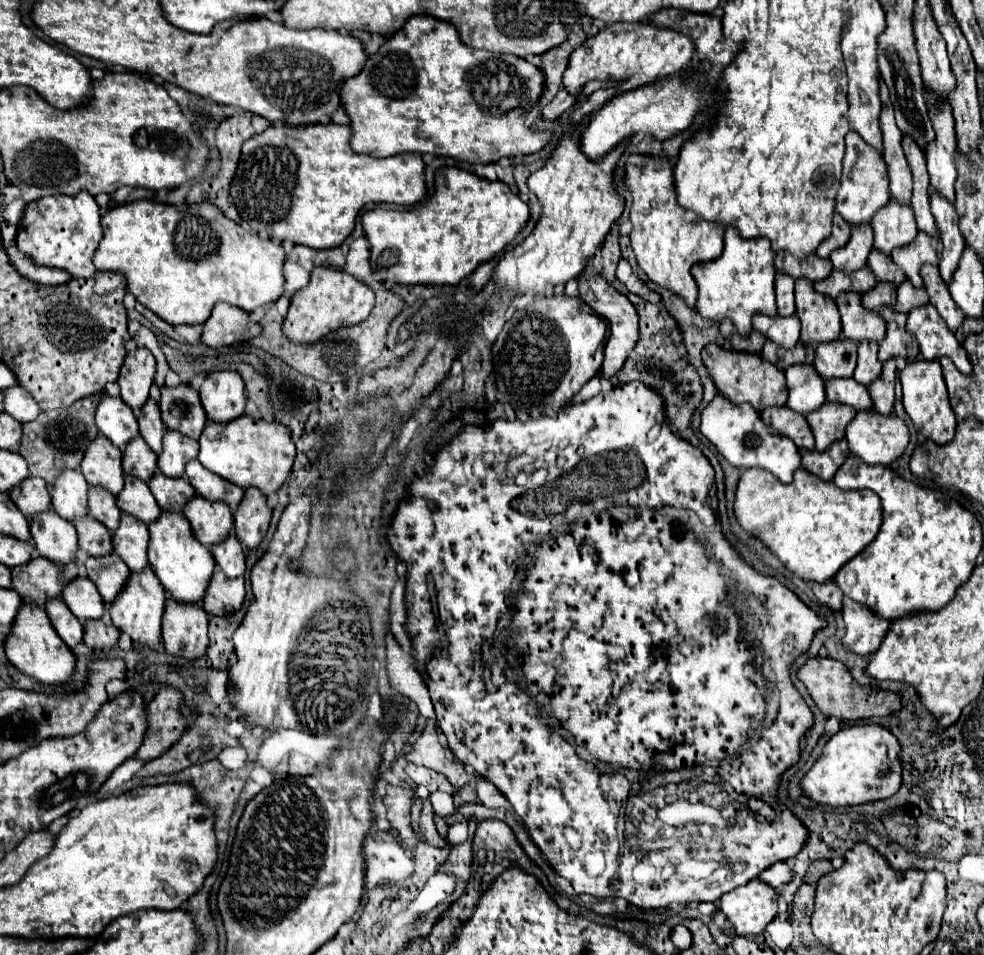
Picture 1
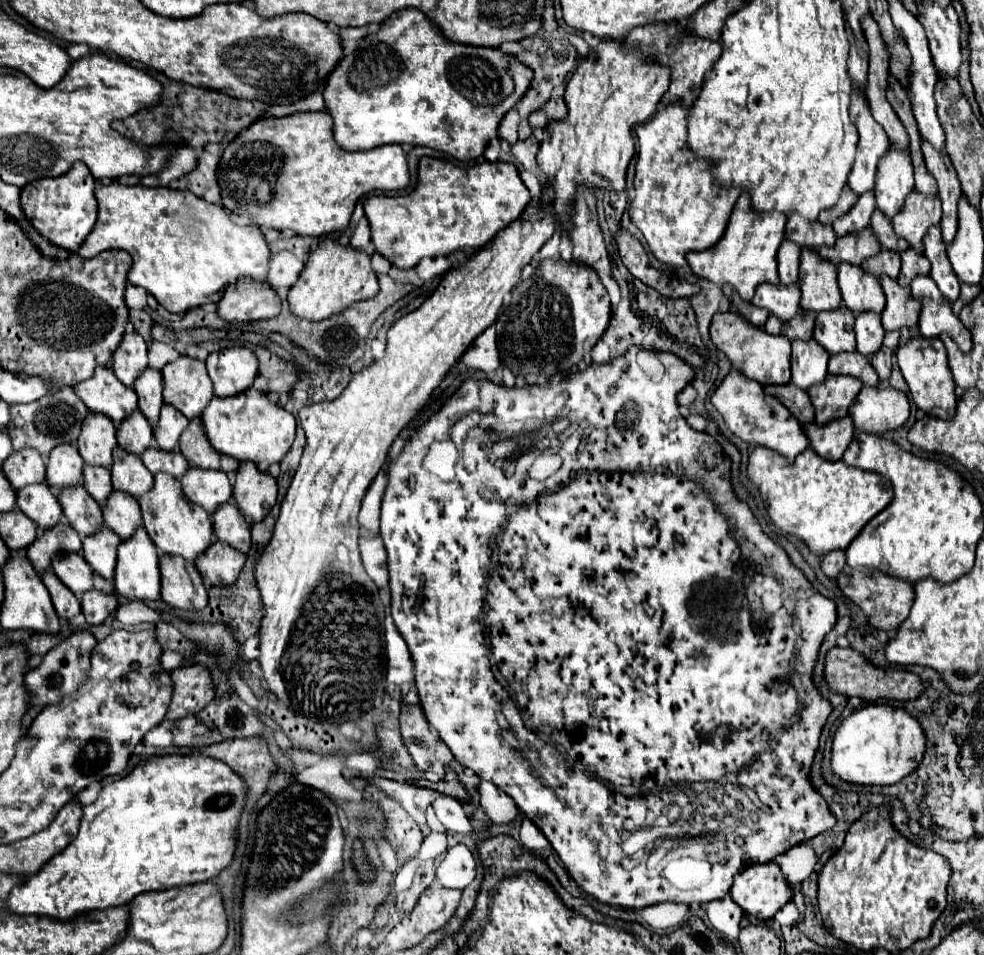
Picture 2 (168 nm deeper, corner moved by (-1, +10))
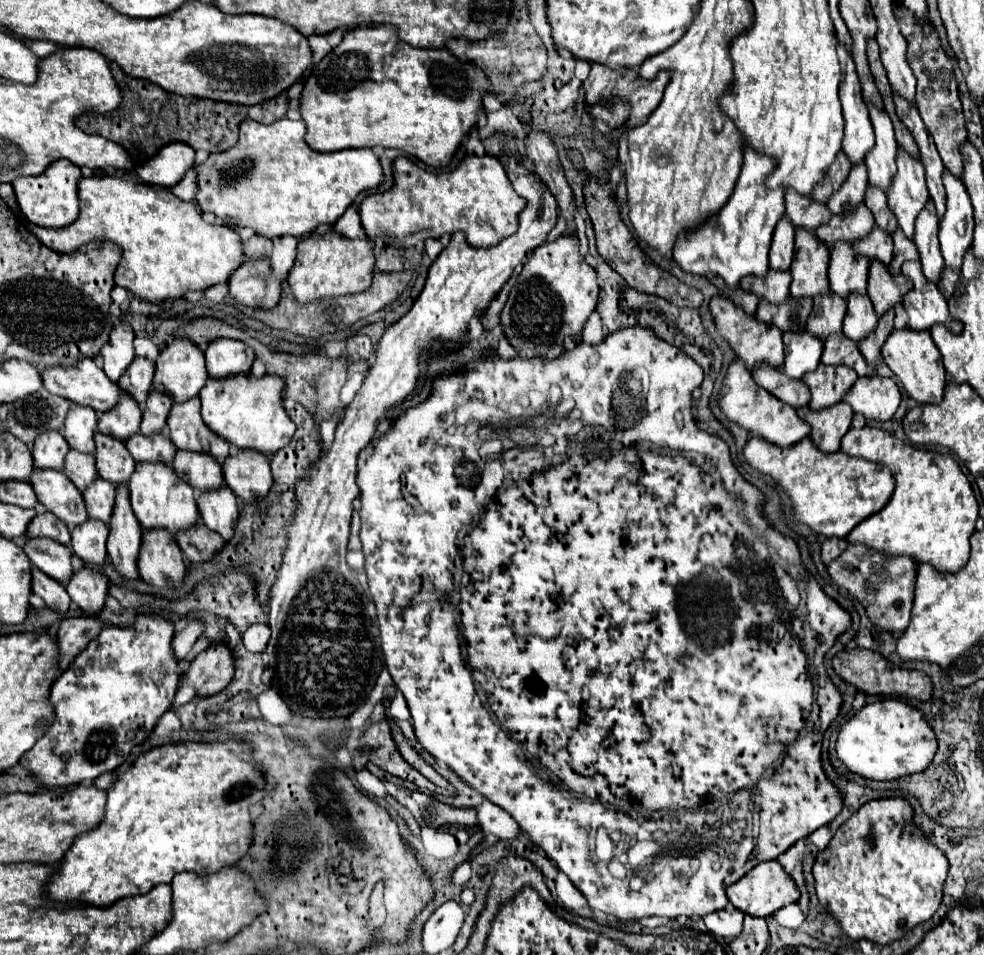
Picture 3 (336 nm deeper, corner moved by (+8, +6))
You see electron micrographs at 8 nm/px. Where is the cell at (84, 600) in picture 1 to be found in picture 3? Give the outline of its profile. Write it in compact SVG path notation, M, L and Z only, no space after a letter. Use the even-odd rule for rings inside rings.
M28 540L24 542L24 552L30 562L40 568L50 578L66 584L72 576L70 550L64 544L56 544L56 540Z

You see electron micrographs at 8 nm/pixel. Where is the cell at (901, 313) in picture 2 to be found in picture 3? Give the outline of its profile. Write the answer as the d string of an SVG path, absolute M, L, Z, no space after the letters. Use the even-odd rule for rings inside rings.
M872 260L868 272L868 296L874 304L878 316L882 316L888 308L902 302L902 296L912 288L912 282L900 274L892 276L880 260Z

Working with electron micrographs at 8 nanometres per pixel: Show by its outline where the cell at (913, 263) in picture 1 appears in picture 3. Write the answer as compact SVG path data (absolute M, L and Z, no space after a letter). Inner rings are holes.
M898 148L896 176L892 180L888 206L898 218L898 226L908 238L914 238L914 220L922 212L928 200L928 188L924 180L924 166L914 156L908 156L904 148Z

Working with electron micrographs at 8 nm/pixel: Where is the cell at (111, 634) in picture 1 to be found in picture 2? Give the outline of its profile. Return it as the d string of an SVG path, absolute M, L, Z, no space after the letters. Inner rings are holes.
M89 590L81 596L81 610L89 626L103 624L105 618L109 618L117 606L119 606L119 600L115 594L107 596L99 590Z

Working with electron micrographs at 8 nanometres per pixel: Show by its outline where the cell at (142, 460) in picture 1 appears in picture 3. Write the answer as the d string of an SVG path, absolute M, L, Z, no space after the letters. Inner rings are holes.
M124 390L120 392L120 404L116 404L116 408L112 408L112 412L104 412L98 418L98 430L102 434L114 436L118 440L126 440L130 438L134 432L140 430L140 406L136 404L136 400L132 400Z

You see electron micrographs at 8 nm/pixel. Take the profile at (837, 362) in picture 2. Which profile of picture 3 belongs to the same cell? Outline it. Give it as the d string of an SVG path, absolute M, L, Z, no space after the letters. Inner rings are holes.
M840 334L840 336L828 336L828 340L824 340L824 352L822 352L822 362L836 366L836 364L844 364L850 366L858 372L858 376L874 376L874 368L868 366L868 362L864 360L864 356L860 356L858 344L854 340L848 340L848 336Z

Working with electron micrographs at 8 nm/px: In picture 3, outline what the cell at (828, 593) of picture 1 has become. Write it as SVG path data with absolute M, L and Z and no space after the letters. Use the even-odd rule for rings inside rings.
M826 538L822 542L822 562L830 564L834 558L838 558L844 552L846 546L848 546L846 538Z

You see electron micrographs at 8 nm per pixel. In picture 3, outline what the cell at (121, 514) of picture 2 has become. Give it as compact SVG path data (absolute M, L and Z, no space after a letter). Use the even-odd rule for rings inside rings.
M96 478L84 492L84 504L88 508L88 516L102 520L102 522L110 522L112 516L112 508L114 508L114 496L116 496L116 486L108 484L108 480L100 480Z

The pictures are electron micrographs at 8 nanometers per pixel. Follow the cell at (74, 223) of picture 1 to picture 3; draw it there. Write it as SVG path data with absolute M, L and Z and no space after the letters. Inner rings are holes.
M56 160L44 170L44 174L16 178L12 186L14 186L14 194L20 204L22 214L32 224L38 224L44 228L62 228L62 226L72 224L78 218L80 208L78 208L76 192L78 192L80 178L82 174L80 174L80 168L76 168L76 164L72 164L70 160Z

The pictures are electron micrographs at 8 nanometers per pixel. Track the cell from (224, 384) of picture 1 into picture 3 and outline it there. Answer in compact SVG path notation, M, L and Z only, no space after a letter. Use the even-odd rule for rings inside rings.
M218 338L206 348L206 368L212 378L228 378L234 374L246 374L252 368L254 352L240 340Z

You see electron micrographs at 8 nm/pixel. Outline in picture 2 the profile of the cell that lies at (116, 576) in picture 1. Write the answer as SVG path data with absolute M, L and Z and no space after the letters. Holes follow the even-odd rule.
M103 526L101 532L83 538L83 558L89 562L93 572L105 580L113 580L119 544L121 538Z

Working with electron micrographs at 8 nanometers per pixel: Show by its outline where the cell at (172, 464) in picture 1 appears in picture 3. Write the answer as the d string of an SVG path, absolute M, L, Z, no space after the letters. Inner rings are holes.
M150 392L148 400L144 404L144 412L142 412L142 424L140 430L144 434L154 434L154 432L162 432L166 426L166 418L168 412L172 408L172 400L168 400L168 396L164 396L162 392Z

